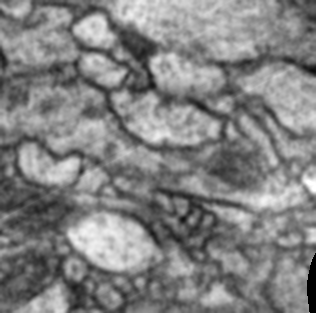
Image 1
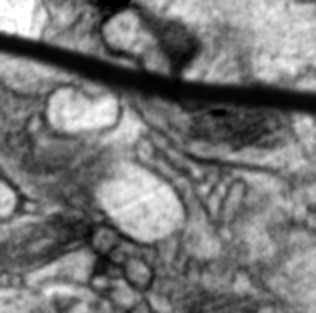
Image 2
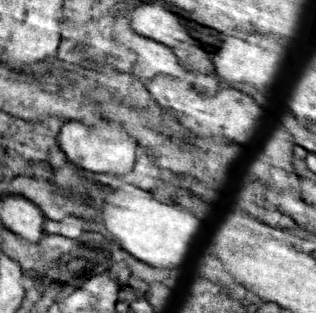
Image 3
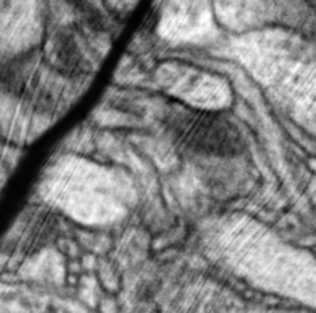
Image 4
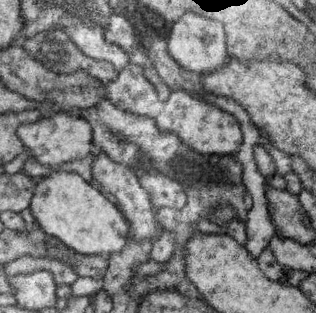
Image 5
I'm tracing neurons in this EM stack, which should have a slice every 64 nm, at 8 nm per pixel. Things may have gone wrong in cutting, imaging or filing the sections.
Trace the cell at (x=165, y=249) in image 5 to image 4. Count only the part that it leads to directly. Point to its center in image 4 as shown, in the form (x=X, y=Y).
(x=172, y=205)

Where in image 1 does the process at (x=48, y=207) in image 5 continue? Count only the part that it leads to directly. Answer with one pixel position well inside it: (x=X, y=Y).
(x=112, y=243)

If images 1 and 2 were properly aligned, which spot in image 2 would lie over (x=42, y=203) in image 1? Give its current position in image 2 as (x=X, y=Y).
(x=74, y=161)

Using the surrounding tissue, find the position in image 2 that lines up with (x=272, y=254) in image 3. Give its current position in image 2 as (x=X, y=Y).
(x=301, y=267)

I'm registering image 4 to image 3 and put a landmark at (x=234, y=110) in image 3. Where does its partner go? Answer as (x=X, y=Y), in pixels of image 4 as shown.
(x=173, y=74)

